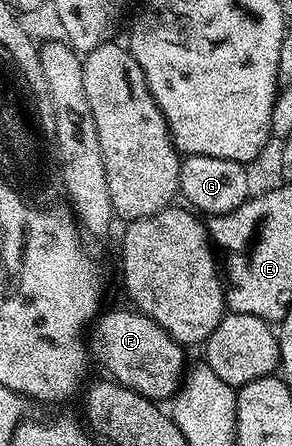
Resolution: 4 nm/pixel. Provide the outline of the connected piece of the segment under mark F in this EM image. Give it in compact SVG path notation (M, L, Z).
M137 309L99 314L88 331L88 347L102 362L105 373L115 383L121 383L153 401L169 400L178 394L188 362L182 356L180 344L156 321Z

